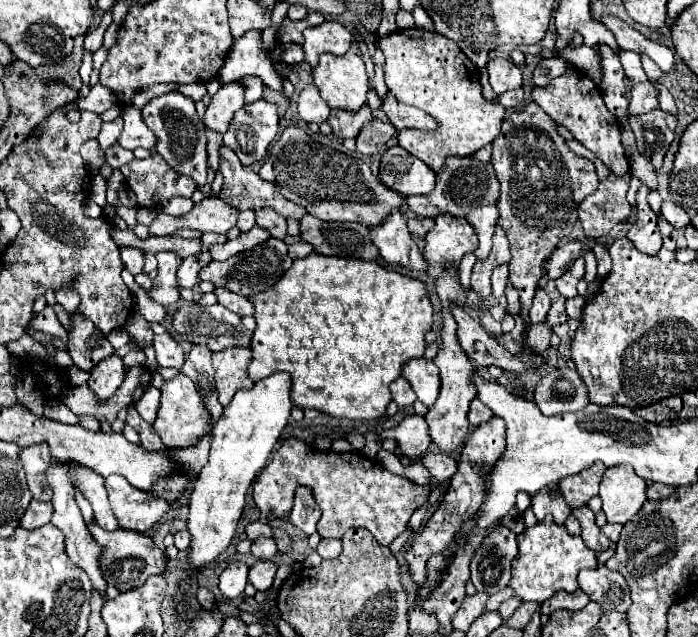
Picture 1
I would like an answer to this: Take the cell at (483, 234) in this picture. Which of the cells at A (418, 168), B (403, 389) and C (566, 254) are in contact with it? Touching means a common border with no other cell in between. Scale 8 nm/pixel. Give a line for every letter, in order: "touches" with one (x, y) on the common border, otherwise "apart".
A: apart
B: apart
C: apart

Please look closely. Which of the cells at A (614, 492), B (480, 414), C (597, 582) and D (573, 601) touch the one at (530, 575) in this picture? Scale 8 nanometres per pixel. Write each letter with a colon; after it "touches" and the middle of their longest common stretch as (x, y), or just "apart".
A: apart
B: apart
C: touches (580, 571)
D: touches (556, 593)

